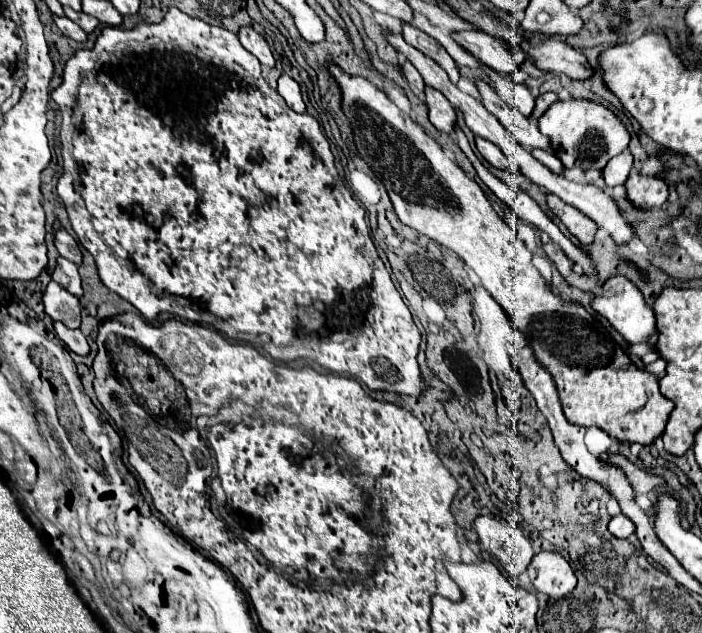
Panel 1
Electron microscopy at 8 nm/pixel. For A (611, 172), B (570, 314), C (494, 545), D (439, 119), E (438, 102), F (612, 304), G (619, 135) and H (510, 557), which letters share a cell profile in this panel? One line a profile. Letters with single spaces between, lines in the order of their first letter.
A
B
C H
D E
F
G

